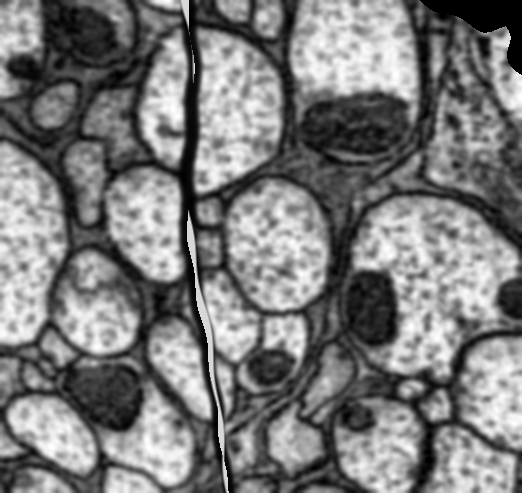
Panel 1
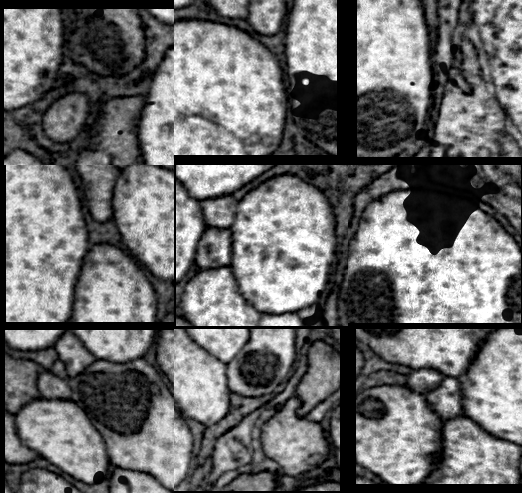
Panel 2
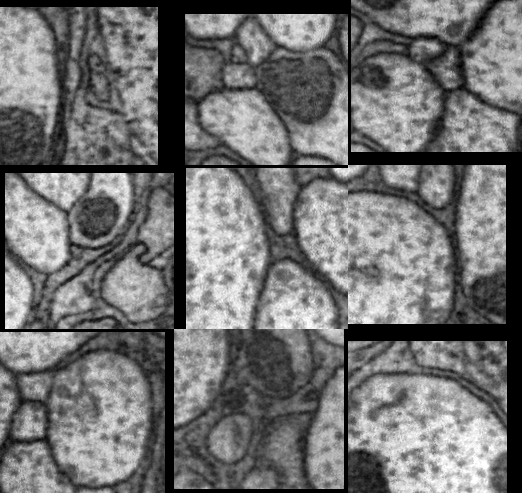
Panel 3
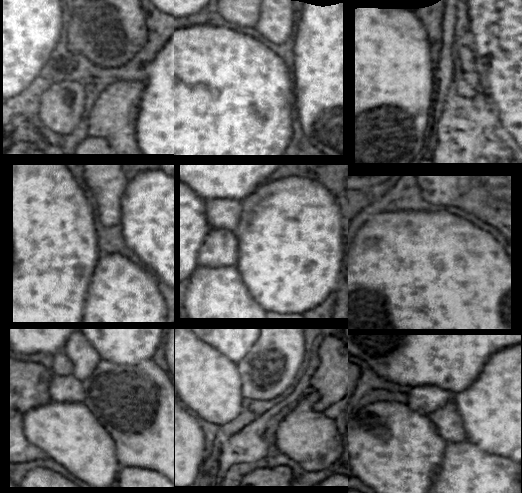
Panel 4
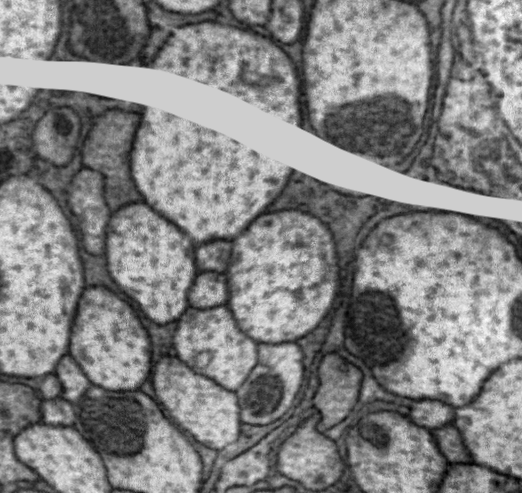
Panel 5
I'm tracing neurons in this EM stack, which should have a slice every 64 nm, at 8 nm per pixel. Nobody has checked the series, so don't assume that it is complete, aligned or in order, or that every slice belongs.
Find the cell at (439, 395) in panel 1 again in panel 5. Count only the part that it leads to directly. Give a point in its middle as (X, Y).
(449, 440)

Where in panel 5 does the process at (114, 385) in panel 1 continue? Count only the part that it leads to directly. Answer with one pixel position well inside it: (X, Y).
(143, 452)

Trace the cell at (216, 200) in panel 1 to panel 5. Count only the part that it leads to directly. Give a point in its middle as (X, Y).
(209, 256)

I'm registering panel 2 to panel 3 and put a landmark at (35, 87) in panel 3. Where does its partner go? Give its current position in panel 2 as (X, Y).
(408, 72)

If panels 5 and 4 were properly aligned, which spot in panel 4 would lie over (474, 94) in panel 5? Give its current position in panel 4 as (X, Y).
(477, 108)

